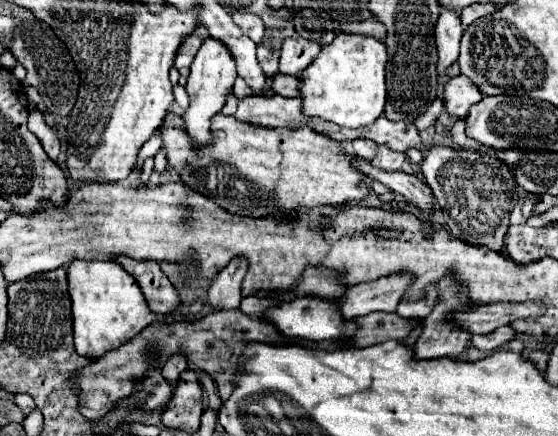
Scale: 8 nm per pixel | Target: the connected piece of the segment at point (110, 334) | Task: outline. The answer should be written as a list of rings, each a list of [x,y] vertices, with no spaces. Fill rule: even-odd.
[[[73,261],[69,265],[69,295],[73,303],[73,345],[91,361],[137,337],[159,317],[147,309],[147,301],[135,279],[119,263]]]

